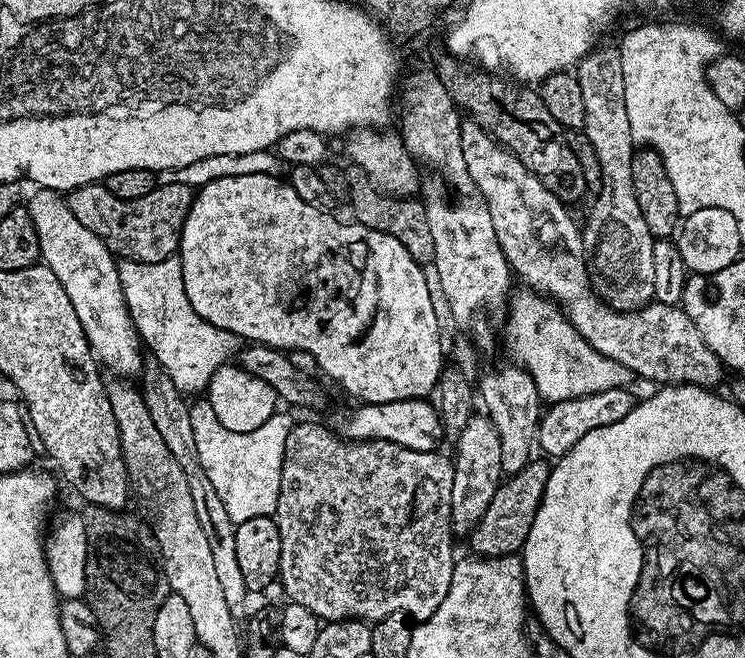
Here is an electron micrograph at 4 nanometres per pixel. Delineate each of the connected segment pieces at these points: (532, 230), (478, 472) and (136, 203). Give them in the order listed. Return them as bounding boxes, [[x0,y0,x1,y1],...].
[[461,118,726,389],[452,414,505,537],[67,182,194,263]]

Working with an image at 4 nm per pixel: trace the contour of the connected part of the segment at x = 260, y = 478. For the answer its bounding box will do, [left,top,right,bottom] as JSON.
[190,398,294,525]

